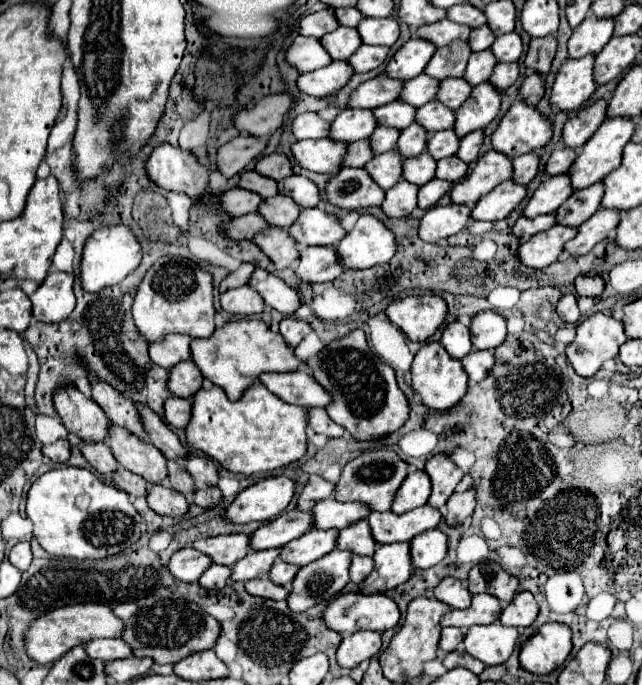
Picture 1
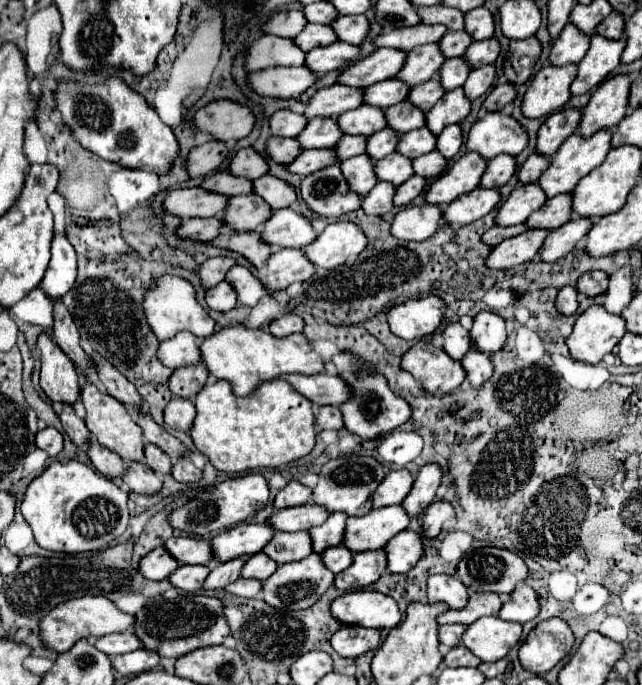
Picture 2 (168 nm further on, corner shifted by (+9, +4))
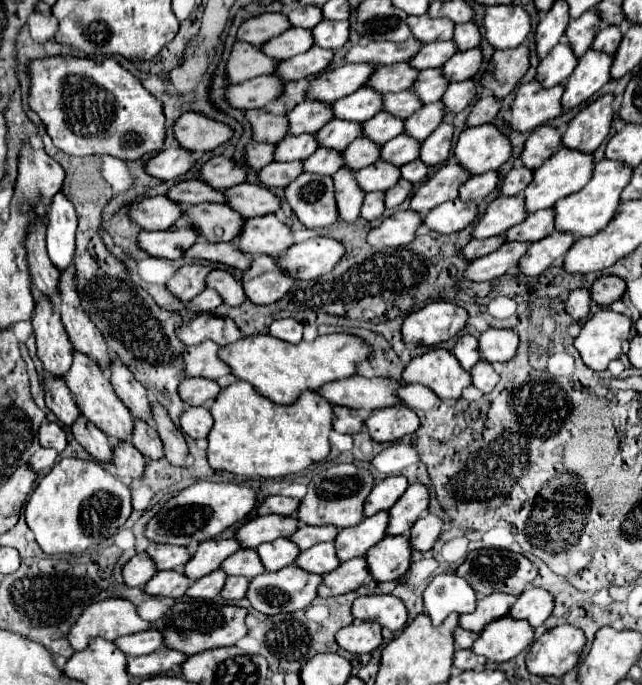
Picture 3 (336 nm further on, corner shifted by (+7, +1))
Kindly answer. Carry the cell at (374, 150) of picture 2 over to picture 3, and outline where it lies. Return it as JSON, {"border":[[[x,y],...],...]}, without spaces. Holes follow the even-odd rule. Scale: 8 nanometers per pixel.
{"border":[[[358,137],[342,151],[342,159],[344,159],[344,167],[348,167],[350,171],[358,171],[378,161],[378,145],[366,143],[366,139]]]}

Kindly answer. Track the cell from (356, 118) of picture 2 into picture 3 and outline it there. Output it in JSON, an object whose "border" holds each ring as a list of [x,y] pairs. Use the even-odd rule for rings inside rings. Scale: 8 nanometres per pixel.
{"border":[[[340,119],[328,121],[320,131],[316,131],[316,143],[318,147],[342,151],[342,147],[348,147],[358,137],[358,123],[342,123]]]}

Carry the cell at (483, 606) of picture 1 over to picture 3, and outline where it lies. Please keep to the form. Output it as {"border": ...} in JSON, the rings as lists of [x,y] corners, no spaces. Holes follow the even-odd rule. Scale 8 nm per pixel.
{"border":[[[506,593],[486,595],[484,599],[478,601],[478,607],[474,613],[460,617],[460,627],[466,627],[470,631],[480,633],[488,623],[506,617],[514,603],[516,603],[514,595],[506,595]]]}

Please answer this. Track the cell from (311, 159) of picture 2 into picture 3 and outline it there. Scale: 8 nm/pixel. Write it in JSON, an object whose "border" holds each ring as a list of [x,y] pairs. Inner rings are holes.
{"border":[[[270,163],[258,171],[258,181],[272,189],[272,187],[286,187],[302,173],[302,163]]]}

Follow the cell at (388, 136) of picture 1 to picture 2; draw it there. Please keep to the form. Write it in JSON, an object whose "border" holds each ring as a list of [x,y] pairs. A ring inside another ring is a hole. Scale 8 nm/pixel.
{"border":[[[346,134],[344,138],[340,138],[340,144],[336,144],[336,152],[338,152],[340,160],[346,160],[346,158],[352,158],[352,156],[364,154],[366,142],[368,140],[364,136],[350,136],[350,134]]]}

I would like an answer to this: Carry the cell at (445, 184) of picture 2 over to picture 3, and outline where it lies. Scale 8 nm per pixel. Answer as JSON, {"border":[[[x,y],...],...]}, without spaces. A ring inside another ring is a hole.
{"border":[[[448,161],[442,165],[434,175],[430,175],[420,189],[414,189],[412,193],[412,203],[410,207],[418,213],[428,213],[436,205],[456,199],[458,197],[458,187],[468,179],[466,171],[456,165],[456,161]]]}

